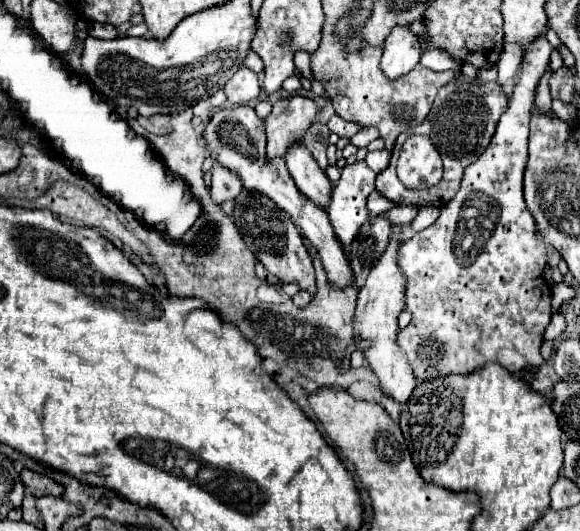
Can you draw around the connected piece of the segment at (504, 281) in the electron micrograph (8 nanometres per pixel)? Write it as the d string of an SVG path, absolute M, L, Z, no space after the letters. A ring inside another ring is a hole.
M540 34L532 42L532 48L528 48L524 54L512 98L508 100L504 116L498 120L488 148L474 164L464 170L460 190L442 206L440 218L430 228L416 232L398 250L400 268L404 270L404 276L408 276L406 308L412 312L412 322L398 334L398 346L408 356L418 380L430 380L446 374L470 374L488 362L498 362L510 372L544 364L540 344L542 332L552 316L552 290L548 284L544 284L542 272L546 266L546 248L536 236L536 222L526 208L522 196L522 178L528 160L528 124L532 116L536 84L548 68L550 52L550 42L544 38L544 34Z

